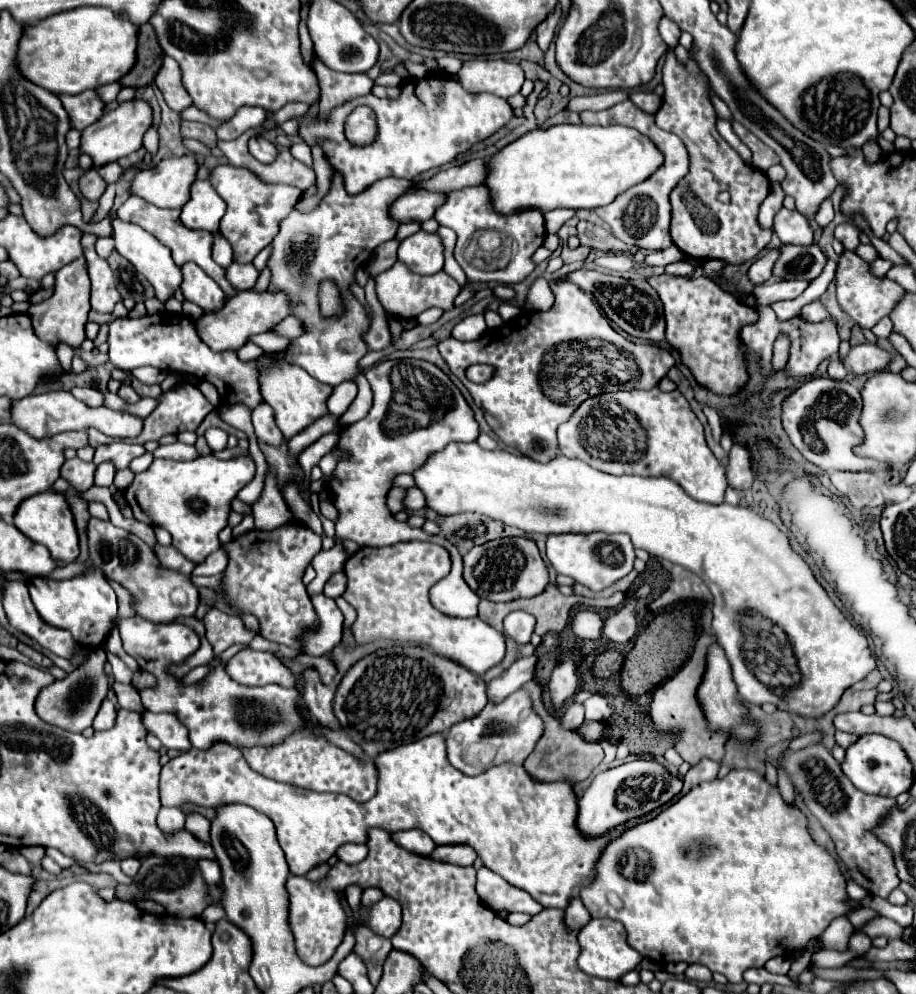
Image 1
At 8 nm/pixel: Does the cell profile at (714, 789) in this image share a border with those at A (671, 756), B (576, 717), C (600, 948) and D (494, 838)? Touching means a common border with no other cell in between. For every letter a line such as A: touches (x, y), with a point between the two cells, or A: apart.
A: apart
B: apart
C: touches (625, 933)
D: touches (595, 868)

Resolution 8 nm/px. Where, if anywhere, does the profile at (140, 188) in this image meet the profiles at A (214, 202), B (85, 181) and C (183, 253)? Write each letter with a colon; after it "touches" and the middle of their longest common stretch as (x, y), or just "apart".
A: touches (189, 193)
B: apart
C: touches (153, 203)

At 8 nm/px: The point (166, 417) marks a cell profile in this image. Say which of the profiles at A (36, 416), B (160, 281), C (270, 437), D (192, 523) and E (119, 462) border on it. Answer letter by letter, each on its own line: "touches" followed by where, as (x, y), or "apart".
A: touches (138, 434)
B: apart
C: apart
D: apart
E: touches (132, 443)

